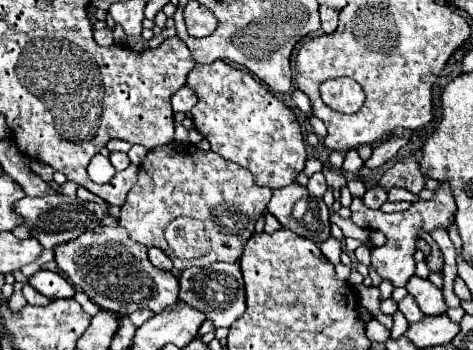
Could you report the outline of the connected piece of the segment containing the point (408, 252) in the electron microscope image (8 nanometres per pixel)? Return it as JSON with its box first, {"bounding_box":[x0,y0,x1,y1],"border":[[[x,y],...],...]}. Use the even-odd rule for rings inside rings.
{"bounding_box":[349,182,455,288],"border":[[[443,182],[441,188],[435,192],[433,200],[427,200],[427,202],[419,200],[405,212],[391,212],[391,214],[387,214],[383,210],[371,210],[371,208],[367,208],[361,202],[361,198],[353,198],[349,208],[351,208],[351,220],[356,225],[362,228],[369,228],[369,230],[381,230],[387,236],[387,244],[371,250],[371,265],[383,280],[389,280],[395,288],[399,288],[399,286],[405,286],[407,280],[415,274],[413,254],[415,254],[415,248],[417,248],[415,246],[415,238],[417,238],[419,230],[423,228],[425,232],[431,232],[437,226],[445,226],[447,228],[449,218],[455,212],[455,200],[453,200],[453,196],[449,192],[447,182]]]}

